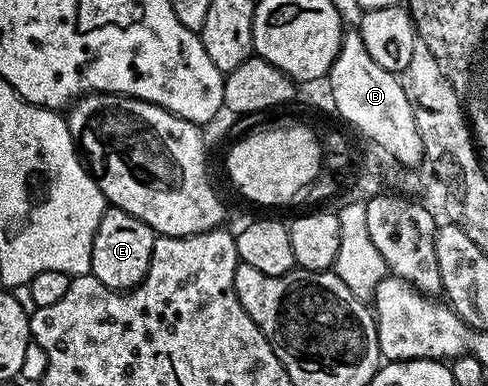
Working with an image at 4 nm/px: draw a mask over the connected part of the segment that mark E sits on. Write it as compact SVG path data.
M108 207L93 238L90 275L96 276L107 288L114 288L116 292L136 288L149 270L156 235L148 224L141 222L141 218L133 218L133 214L120 208Z

